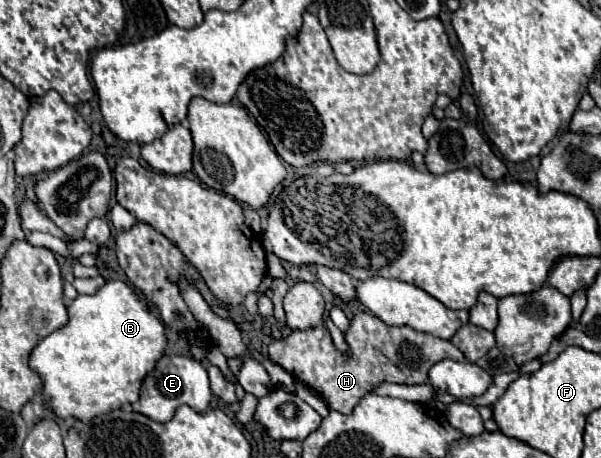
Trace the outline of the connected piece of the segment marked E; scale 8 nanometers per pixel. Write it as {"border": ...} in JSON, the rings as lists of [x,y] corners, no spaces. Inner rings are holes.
{"border":[[[163,356],[157,362],[155,370],[151,374],[147,374],[147,378],[143,380],[141,396],[133,404],[133,410],[139,412],[139,414],[145,414],[147,418],[151,418],[155,422],[167,422],[169,418],[173,418],[173,412],[181,404],[191,406],[199,414],[205,412],[209,408],[211,396],[213,394],[211,394],[211,388],[209,388],[207,370],[203,368],[201,362],[197,362],[189,356]]]}

